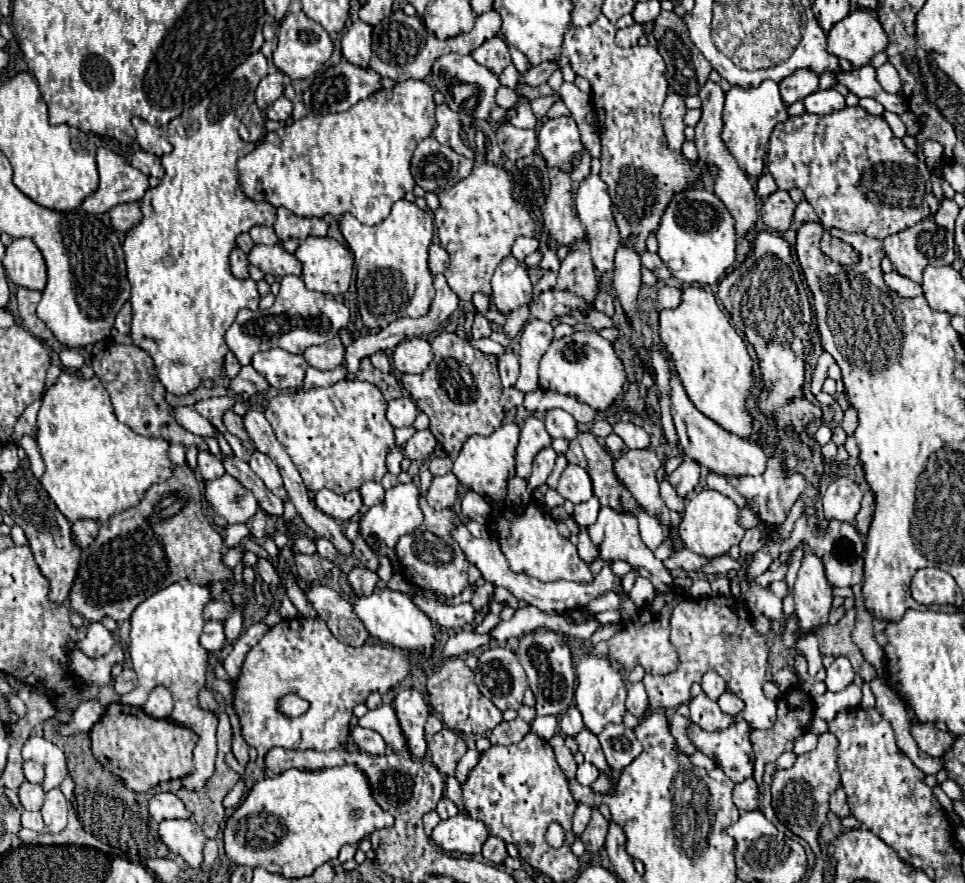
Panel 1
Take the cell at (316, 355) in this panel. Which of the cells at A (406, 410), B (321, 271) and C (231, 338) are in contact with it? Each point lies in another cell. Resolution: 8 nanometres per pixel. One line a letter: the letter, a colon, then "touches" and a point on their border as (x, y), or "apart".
A: apart
B: apart
C: touches (320, 343)

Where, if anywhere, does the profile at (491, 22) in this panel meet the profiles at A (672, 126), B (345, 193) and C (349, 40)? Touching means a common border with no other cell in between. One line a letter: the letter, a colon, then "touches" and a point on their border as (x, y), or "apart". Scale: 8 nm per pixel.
A: apart
B: touches (410, 78)
C: touches (371, 40)

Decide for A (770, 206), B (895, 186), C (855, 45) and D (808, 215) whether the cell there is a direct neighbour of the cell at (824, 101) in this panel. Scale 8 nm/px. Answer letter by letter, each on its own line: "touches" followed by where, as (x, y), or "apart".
A: apart
B: touches (827, 114)
C: apart
D: apart

